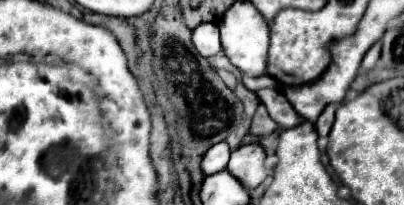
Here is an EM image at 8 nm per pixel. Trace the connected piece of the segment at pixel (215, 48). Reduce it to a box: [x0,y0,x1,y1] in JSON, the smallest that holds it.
[192,22,220,58]

